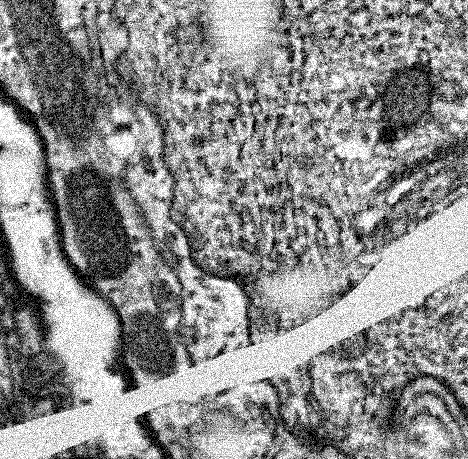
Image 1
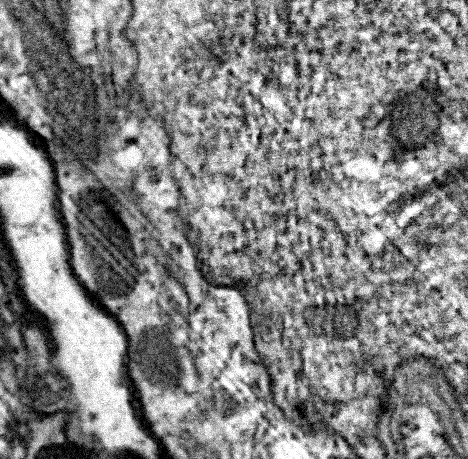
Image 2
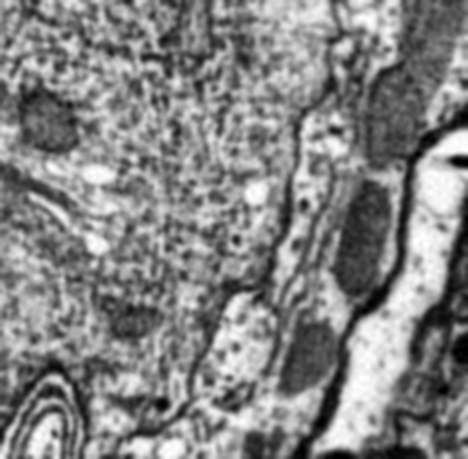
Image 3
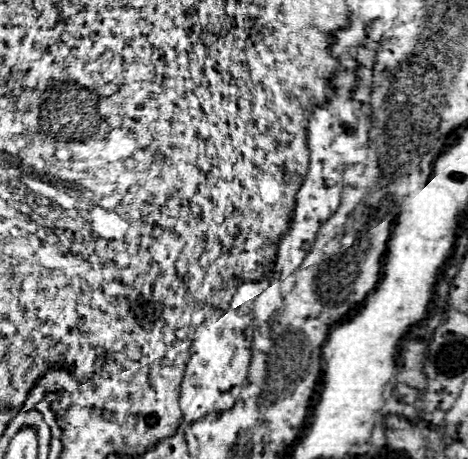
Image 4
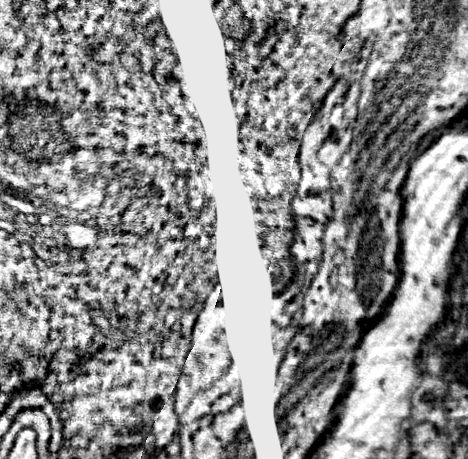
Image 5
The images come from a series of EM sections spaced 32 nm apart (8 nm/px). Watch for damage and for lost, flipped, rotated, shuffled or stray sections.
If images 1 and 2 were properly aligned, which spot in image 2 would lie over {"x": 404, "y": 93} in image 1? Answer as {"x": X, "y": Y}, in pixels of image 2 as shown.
{"x": 412, "y": 113}

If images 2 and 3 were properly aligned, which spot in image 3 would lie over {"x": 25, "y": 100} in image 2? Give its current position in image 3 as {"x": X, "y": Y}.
{"x": 444, "y": 103}

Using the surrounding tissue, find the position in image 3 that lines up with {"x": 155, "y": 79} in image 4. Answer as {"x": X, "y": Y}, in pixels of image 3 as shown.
{"x": 126, "y": 109}

